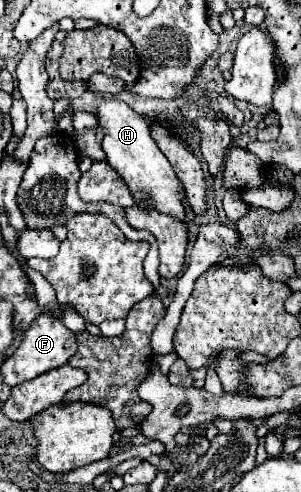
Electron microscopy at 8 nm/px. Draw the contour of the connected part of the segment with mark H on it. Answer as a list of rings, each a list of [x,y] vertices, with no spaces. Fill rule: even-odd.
[[[103,97],[101,99],[97,119],[105,131],[103,151],[107,155],[107,163],[123,177],[123,181],[127,183],[135,203],[139,207],[157,209],[159,213],[171,215],[173,219],[187,223],[185,201],[183,201],[185,199],[183,185],[177,179],[171,163],[167,163],[167,157],[159,151],[157,143],[151,139],[147,119],[137,115],[127,103],[123,103],[115,97]]]

